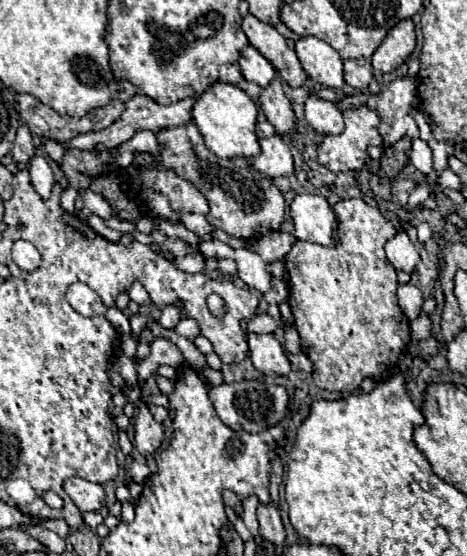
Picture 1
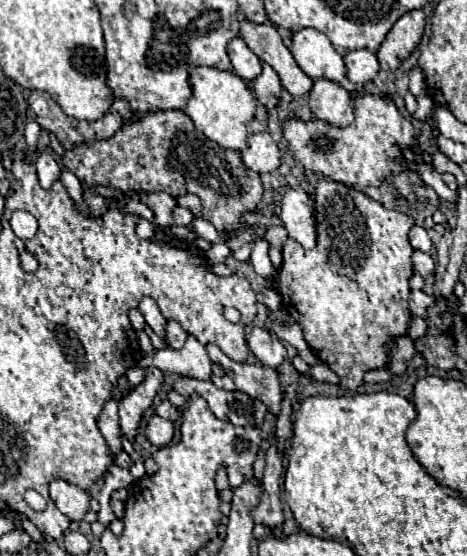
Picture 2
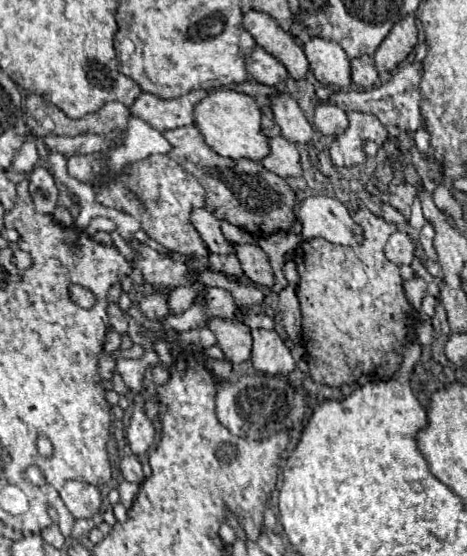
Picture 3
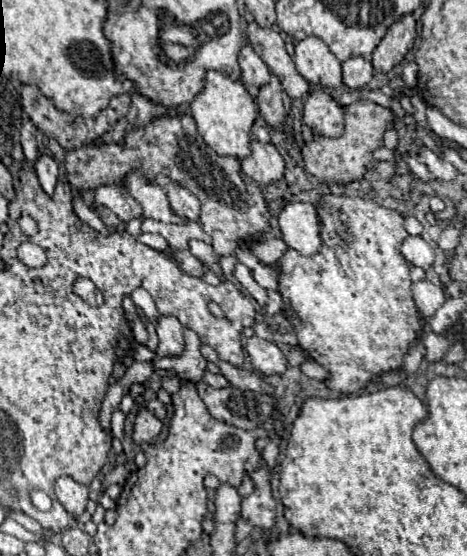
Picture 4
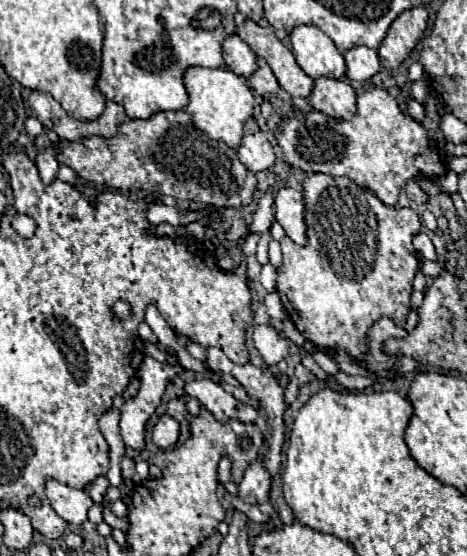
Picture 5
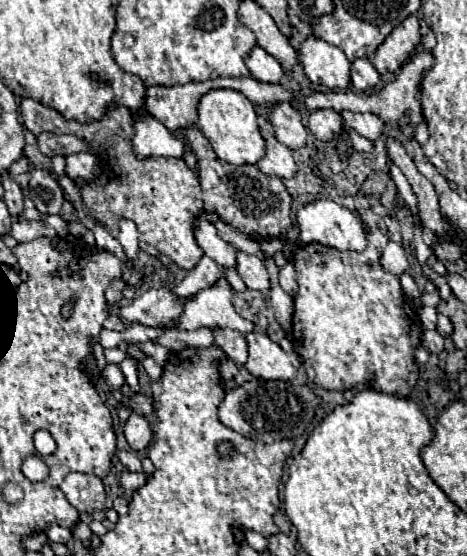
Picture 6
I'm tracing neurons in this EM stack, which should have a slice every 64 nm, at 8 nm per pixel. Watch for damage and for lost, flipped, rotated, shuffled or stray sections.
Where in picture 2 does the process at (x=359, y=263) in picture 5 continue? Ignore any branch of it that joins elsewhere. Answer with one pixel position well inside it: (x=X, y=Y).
(x=350, y=294)

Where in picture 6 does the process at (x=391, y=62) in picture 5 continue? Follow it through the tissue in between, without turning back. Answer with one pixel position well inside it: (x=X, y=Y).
(x=393, y=52)

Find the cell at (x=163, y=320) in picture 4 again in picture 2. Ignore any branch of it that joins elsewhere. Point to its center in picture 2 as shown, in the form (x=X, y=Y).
(x=177, y=337)

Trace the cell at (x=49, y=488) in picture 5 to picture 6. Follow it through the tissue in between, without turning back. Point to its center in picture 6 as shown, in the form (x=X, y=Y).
(x=86, y=493)

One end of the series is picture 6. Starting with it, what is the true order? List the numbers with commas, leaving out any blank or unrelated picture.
6, 3, 1, 4, 2, 5

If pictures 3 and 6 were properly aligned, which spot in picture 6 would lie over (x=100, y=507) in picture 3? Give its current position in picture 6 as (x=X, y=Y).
(x=101, y=501)

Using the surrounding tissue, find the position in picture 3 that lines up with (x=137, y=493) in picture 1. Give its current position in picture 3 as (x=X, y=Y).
(x=130, y=495)

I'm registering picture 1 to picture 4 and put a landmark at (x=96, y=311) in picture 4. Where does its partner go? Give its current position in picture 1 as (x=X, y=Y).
(x=94, y=322)

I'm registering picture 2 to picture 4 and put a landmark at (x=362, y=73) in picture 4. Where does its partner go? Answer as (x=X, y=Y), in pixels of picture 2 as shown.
(x=366, y=69)

